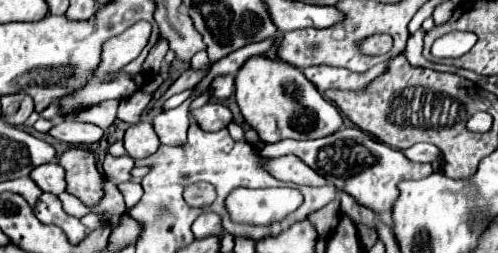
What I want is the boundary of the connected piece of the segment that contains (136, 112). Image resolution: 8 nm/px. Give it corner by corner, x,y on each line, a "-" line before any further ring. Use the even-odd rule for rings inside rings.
137,91
135,95
129,95
127,99
123,99
123,101
119,103
117,119
125,121
125,123
129,123
129,125
137,123
141,111
149,105
149,101
151,101
151,95
149,95
149,93
141,93
141,91

